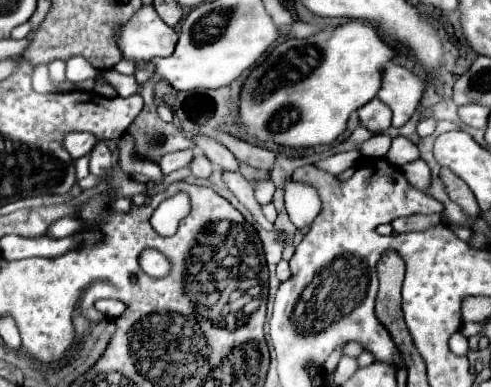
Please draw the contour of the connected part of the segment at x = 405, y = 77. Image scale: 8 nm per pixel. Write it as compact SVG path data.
M391 63L381 73L381 89L377 97L393 111L393 127L405 125L417 109L425 83L411 71Z

